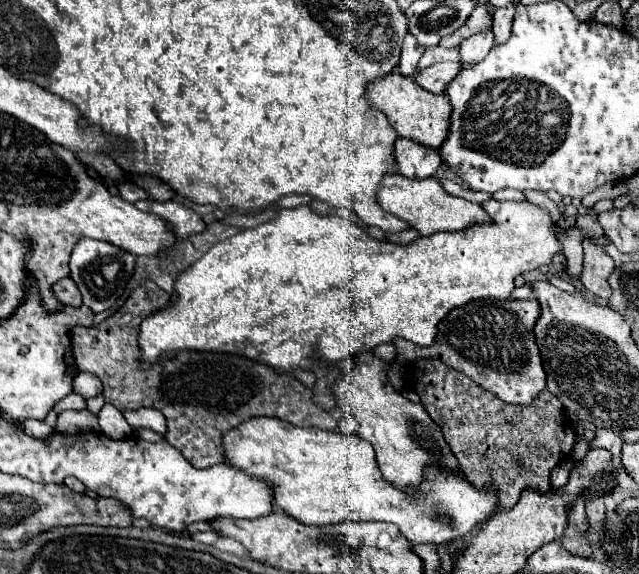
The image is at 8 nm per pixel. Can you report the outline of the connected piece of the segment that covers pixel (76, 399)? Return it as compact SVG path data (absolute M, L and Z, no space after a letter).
M70 393L70 395L66 395L66 399L60 399L52 407L52 411L56 411L56 413L62 413L66 409L86 409L86 399L78 393Z

